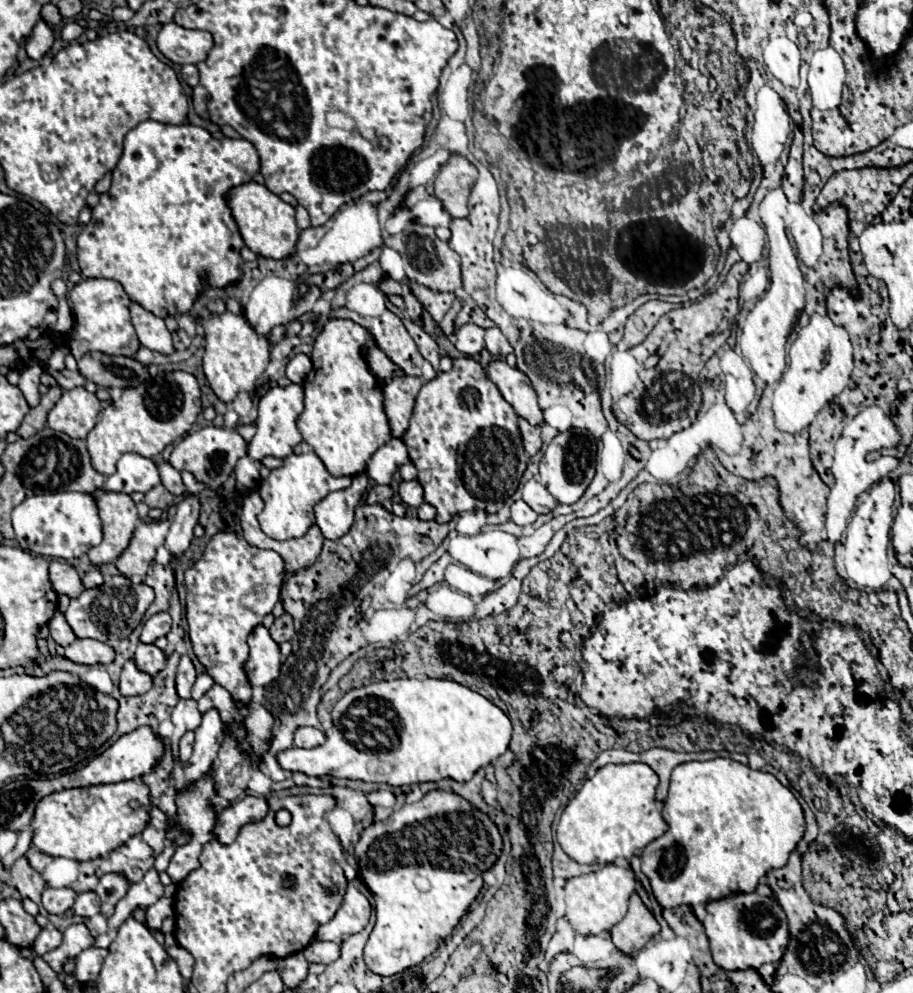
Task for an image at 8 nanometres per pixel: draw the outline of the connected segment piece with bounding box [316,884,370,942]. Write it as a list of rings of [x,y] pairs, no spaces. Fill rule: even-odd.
[[[348,884],[338,912],[328,924],[322,924],[318,928],[316,938],[342,942],[346,936],[360,932],[368,924],[368,918],[370,918],[370,902],[360,890],[354,888],[354,884]]]

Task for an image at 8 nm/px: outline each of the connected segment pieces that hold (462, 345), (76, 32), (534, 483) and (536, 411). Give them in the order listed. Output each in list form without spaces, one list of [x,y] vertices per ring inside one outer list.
[[[464,324],[456,332],[456,348],[462,354],[476,356],[484,348],[484,328],[480,328],[476,324]]]
[[[76,21],[68,22],[61,31],[61,38],[68,42],[77,39],[84,32],[82,28]]]
[[[534,478],[524,484],[522,500],[538,514],[548,514],[548,512],[552,512],[558,506],[558,500]]]
[[[492,360],[488,364],[488,378],[496,384],[502,398],[516,410],[518,416],[528,420],[532,426],[544,424],[538,396],[526,374],[508,366],[504,360]]]

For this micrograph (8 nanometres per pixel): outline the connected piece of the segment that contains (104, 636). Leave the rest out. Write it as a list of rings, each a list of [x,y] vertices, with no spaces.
[[[110,576],[102,586],[84,590],[78,598],[70,600],[66,620],[78,638],[96,638],[100,642],[106,642],[108,638],[124,638],[132,632],[132,626],[124,622],[120,610],[136,606],[130,596],[132,596],[132,582],[126,576]]]

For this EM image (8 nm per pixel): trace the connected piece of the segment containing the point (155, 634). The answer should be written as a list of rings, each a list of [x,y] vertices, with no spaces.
[[[158,612],[158,614],[154,614],[150,620],[146,620],[146,624],[144,624],[144,628],[142,628],[140,640],[146,642],[146,644],[150,644],[150,642],[154,642],[156,638],[166,636],[166,634],[170,632],[170,622],[172,622],[172,618],[170,618],[168,612]]]

